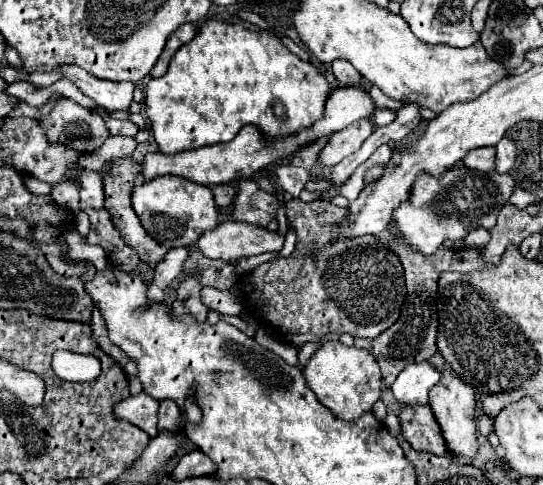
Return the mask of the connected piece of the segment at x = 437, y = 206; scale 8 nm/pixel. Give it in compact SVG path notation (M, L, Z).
M462 163L456 165L456 169L448 169L444 177L428 177L428 173L420 173L416 185L412 185L412 197L392 213L394 225L400 231L398 237L406 239L416 251L430 255L436 253L446 239L464 239L476 227L492 229L498 211L508 203L514 187L516 181L510 173L498 173L496 169L492 173L480 173Z

